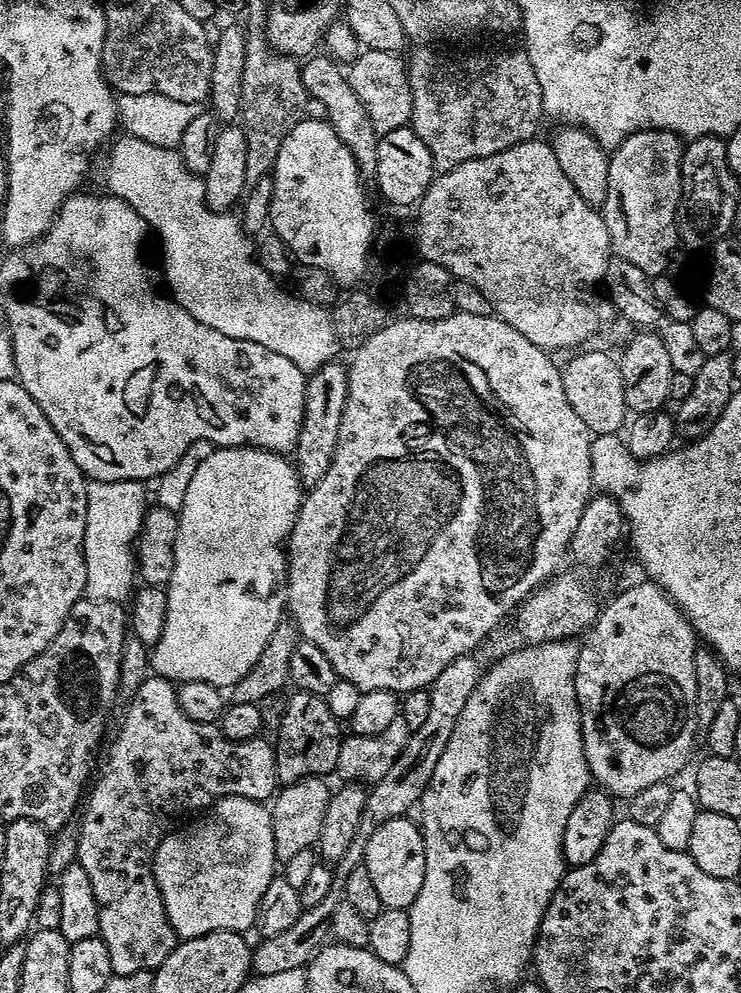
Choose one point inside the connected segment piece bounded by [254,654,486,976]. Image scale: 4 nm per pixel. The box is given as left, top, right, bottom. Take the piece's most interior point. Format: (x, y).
(399, 790)

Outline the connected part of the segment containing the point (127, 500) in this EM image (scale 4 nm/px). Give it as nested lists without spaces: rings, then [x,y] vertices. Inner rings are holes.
[[[94,480],[89,483],[86,494],[86,534],[84,535],[84,561],[86,562],[84,596],[87,599],[124,602],[131,597],[134,591],[132,576],[134,580],[138,572],[134,563],[136,533],[140,531],[146,511],[144,488],[143,483],[134,480]]]

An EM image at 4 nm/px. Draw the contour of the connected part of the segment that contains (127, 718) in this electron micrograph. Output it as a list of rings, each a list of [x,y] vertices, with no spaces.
[[[149,674],[142,682],[142,686],[138,686],[138,690],[127,701],[128,709],[124,712],[124,721],[120,724],[120,733],[117,734],[116,741],[113,742],[112,749],[108,752],[108,761],[105,762],[104,769],[100,772],[100,777],[98,777],[98,772],[90,791],[87,793],[86,799],[83,801],[82,815],[79,817],[79,820],[81,820],[80,824],[78,823],[78,835],[76,837],[78,842],[76,859],[82,866],[82,870],[86,870],[86,874],[90,877],[90,886],[94,886],[94,898],[98,902],[98,922],[100,923],[98,935],[106,942],[106,950],[110,950],[110,966],[112,967],[113,976],[134,976],[138,972],[154,970],[176,949],[178,937],[176,931],[170,926],[168,915],[162,902],[162,894],[158,890],[156,879],[152,873],[152,859],[156,853],[156,847],[160,844],[160,840],[166,835],[166,829],[169,827],[167,824],[171,820],[178,819],[183,812],[197,811],[196,813],[199,813],[201,810],[207,809],[222,796],[241,796],[242,798],[268,802],[273,799],[274,793],[278,788],[278,781],[276,779],[276,749],[269,741],[267,744],[264,738],[231,740],[220,733],[219,727],[216,724],[203,724],[197,720],[191,720],[182,710],[182,706],[176,697],[176,690],[177,685],[173,681],[155,674]]]

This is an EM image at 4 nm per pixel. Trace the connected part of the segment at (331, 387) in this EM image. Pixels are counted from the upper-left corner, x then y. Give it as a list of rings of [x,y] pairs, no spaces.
[[[336,358],[329,360],[307,377],[304,421],[294,449],[294,467],[301,485],[308,490],[324,477],[326,470],[330,470],[330,462],[338,446],[338,426],[342,422],[342,410],[348,397],[348,370],[338,361]]]

